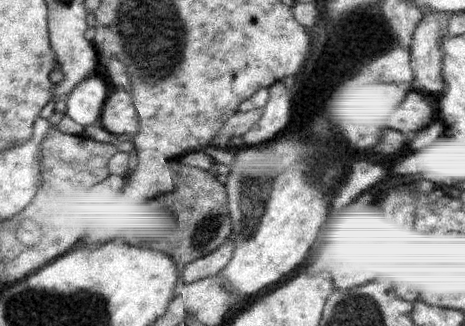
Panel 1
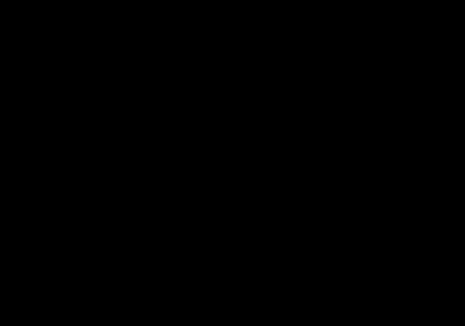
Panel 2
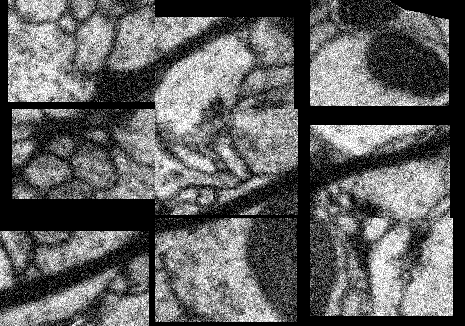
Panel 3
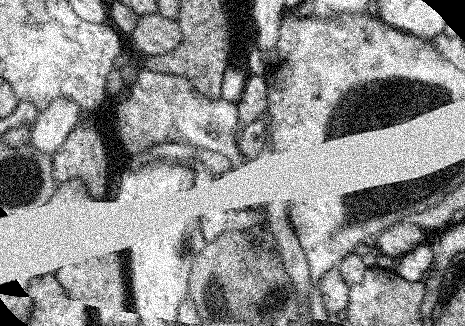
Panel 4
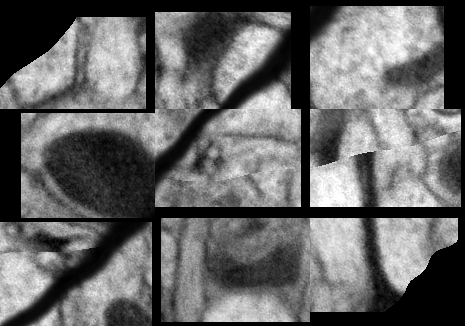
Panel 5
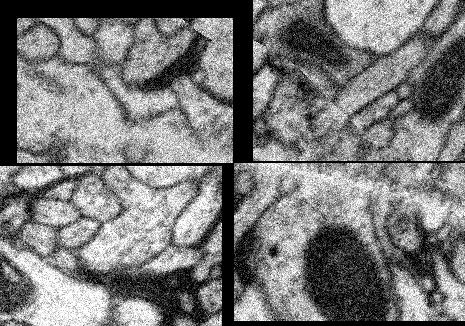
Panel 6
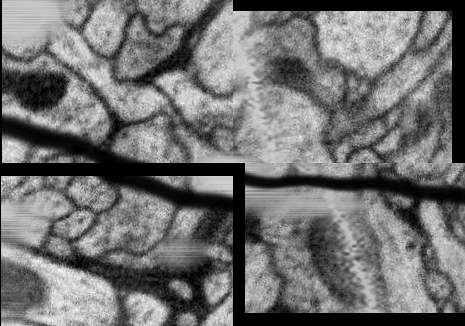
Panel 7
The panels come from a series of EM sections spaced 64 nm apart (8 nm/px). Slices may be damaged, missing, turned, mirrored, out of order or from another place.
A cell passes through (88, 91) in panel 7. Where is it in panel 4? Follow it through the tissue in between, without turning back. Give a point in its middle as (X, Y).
(31, 37)

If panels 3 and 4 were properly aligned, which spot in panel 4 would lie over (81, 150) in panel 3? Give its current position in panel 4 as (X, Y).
(142, 35)

